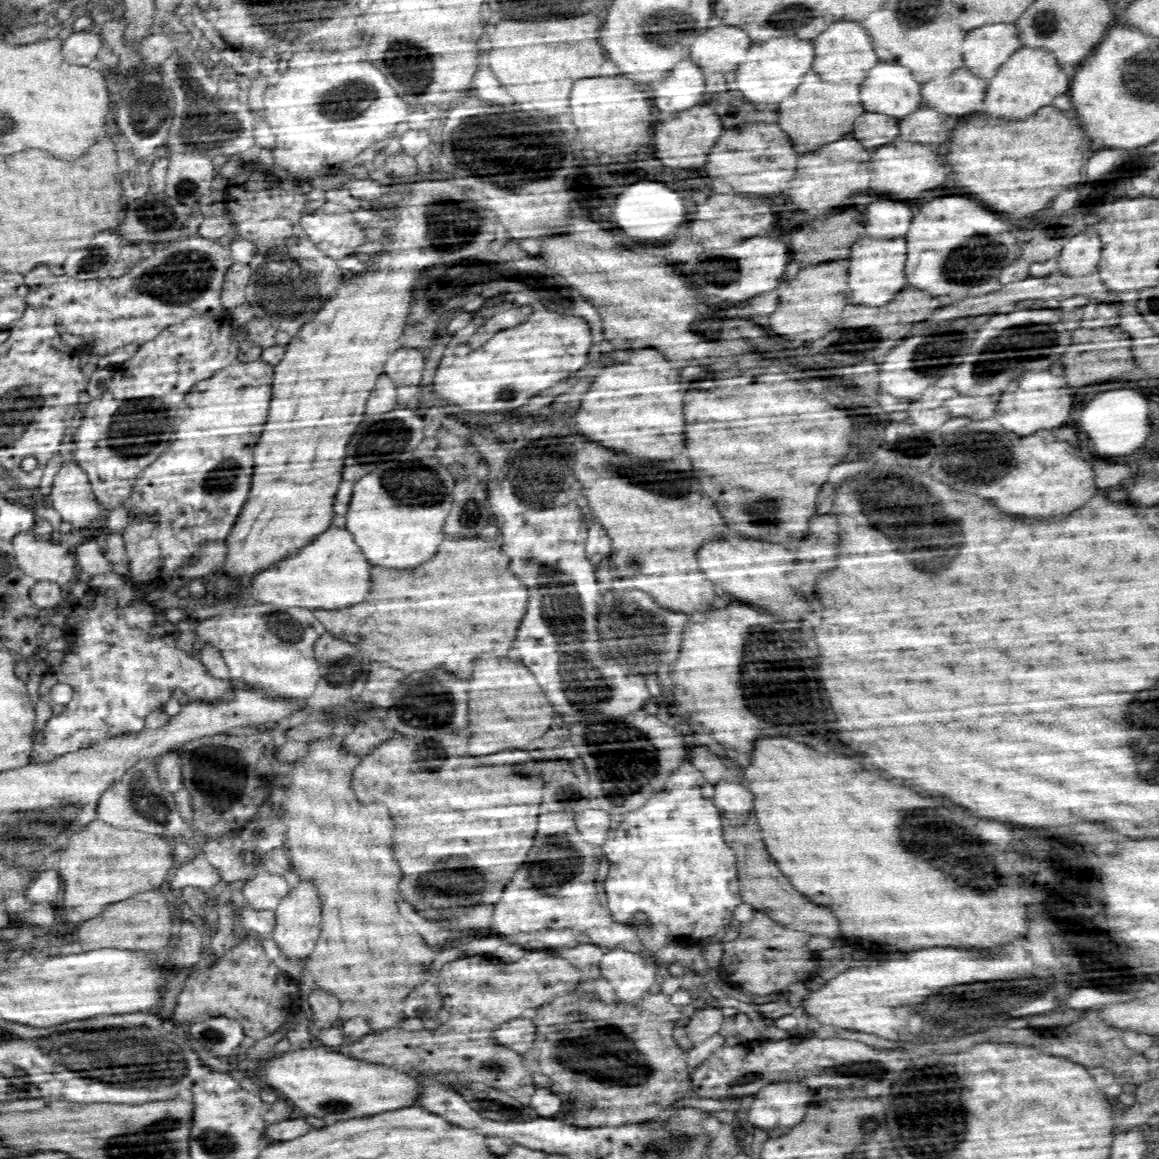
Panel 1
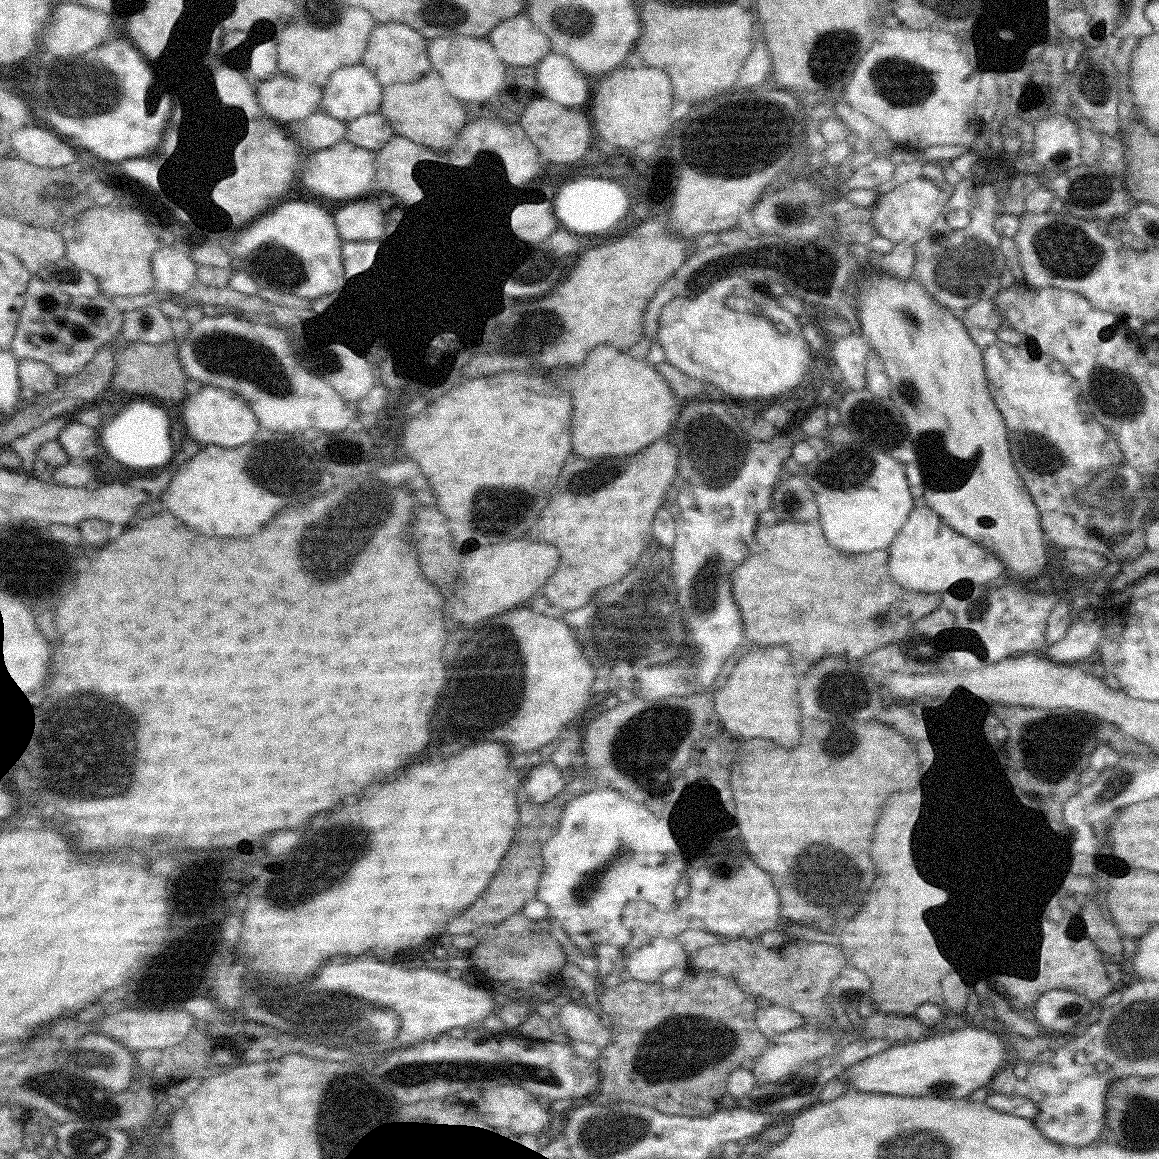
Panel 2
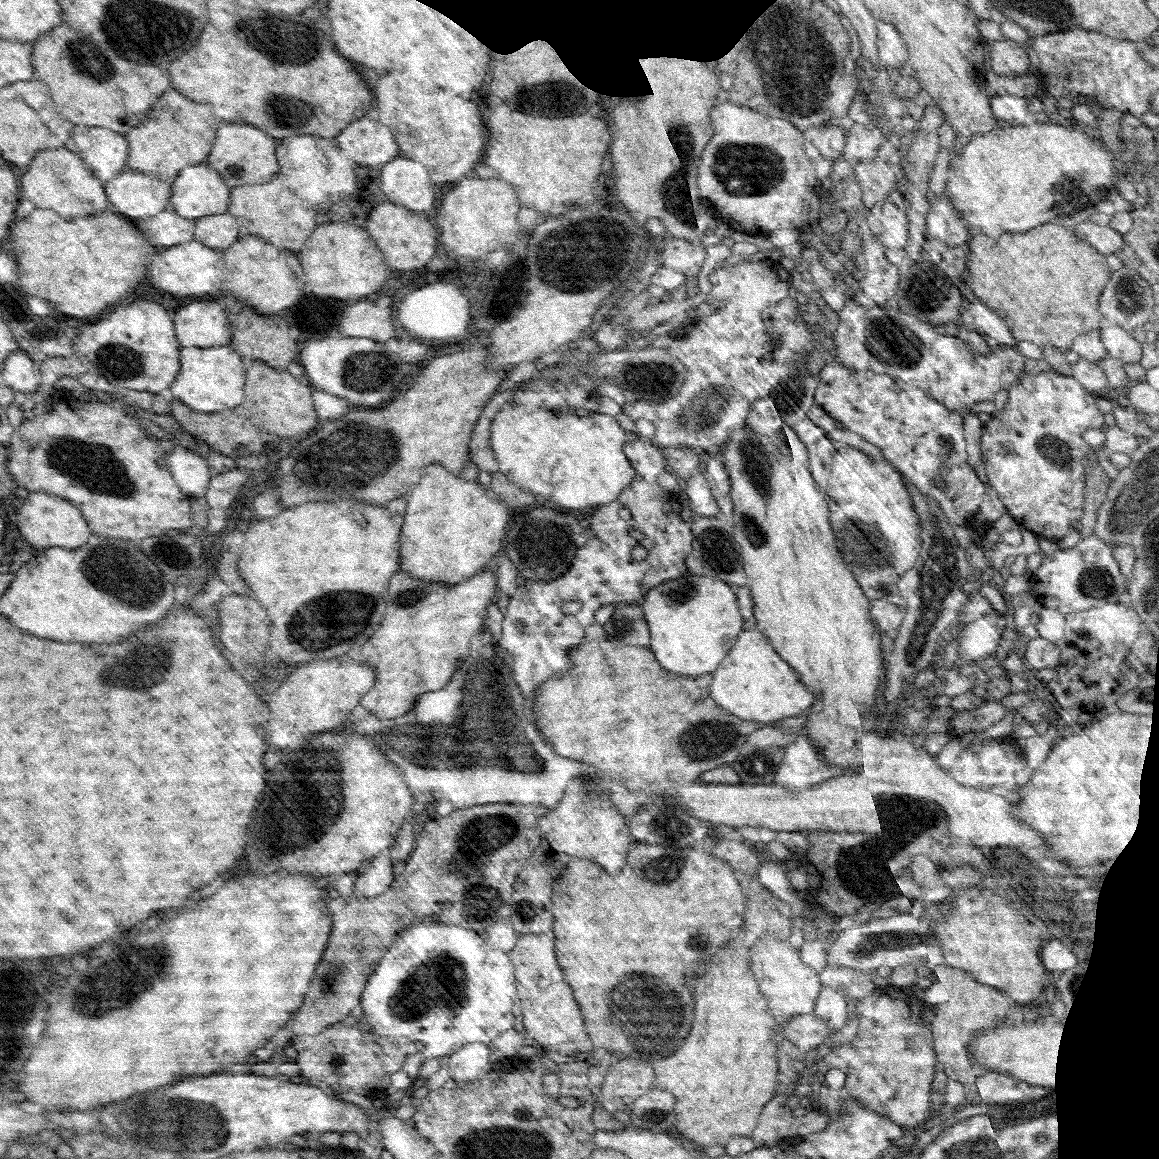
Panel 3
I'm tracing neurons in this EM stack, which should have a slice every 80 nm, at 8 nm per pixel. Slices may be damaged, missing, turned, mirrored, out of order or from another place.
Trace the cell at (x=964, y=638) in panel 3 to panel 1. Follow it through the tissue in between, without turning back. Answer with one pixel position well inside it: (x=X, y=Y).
(x=87, y=555)

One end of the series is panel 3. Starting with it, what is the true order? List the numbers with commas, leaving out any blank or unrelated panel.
3, 2, 1

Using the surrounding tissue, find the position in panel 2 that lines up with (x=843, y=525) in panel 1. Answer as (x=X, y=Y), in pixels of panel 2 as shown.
(x=420, y=526)

